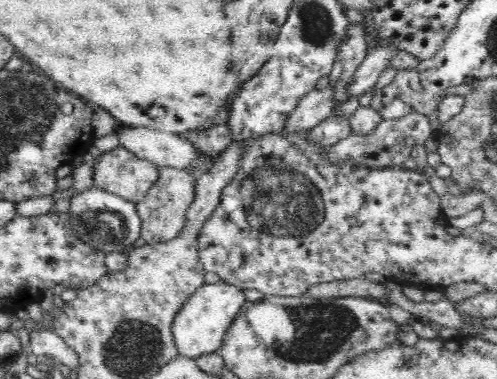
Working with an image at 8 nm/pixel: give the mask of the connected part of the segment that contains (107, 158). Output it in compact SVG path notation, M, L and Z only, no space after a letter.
M121 147L104 153L99 161L96 165L96 188L134 203L141 202L158 180L155 165Z

